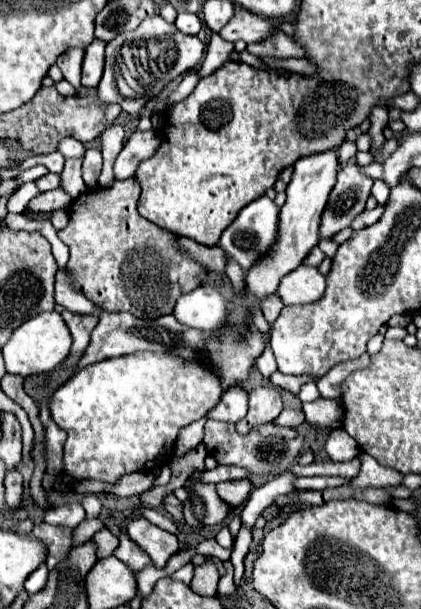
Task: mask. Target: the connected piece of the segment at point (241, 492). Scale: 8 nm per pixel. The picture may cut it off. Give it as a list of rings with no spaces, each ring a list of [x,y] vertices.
[[[237,479],[237,481],[225,481],[217,483],[217,495],[225,499],[231,507],[239,507],[247,501],[251,493],[251,481],[249,479]]]

